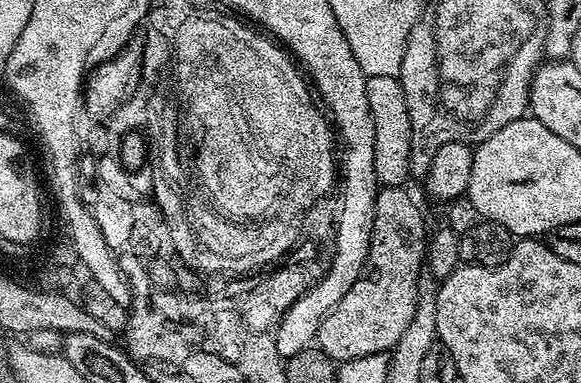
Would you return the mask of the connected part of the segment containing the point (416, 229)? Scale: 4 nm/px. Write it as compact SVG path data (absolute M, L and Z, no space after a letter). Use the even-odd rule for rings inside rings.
M380 186L374 204L374 228L366 264L354 280L354 288L322 320L315 345L339 364L362 356L388 354L402 340L402 332L414 320L416 300L420 297L420 275L426 262L430 237L424 227L420 206L404 186Z

